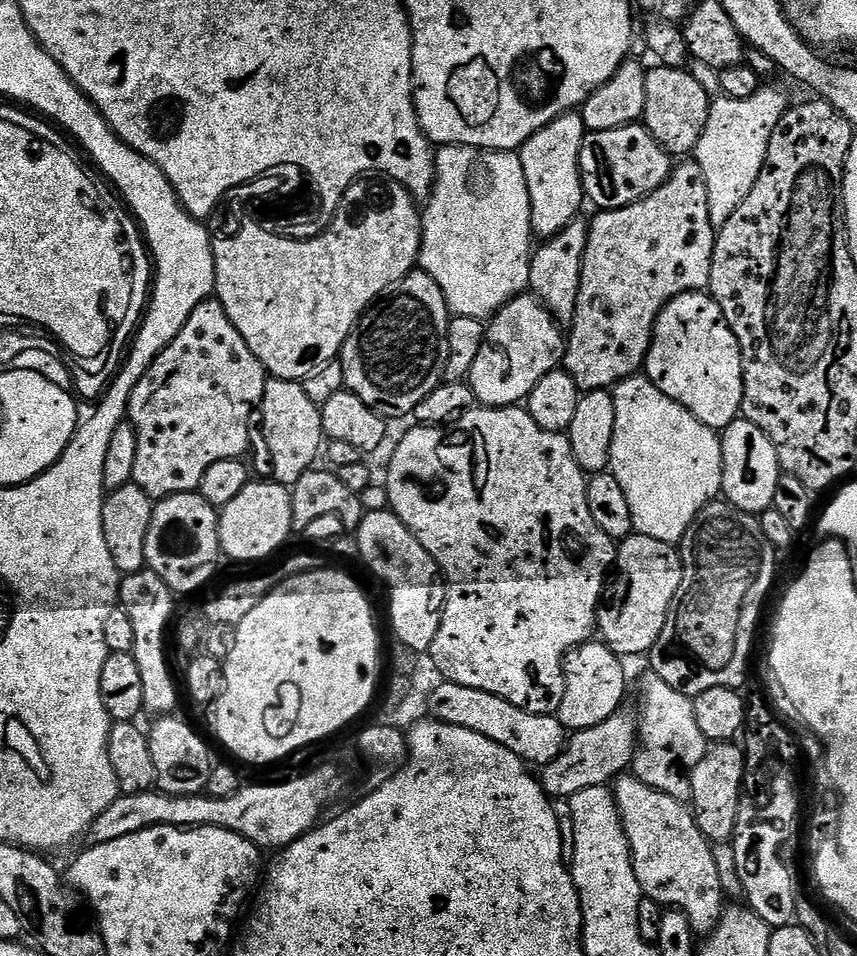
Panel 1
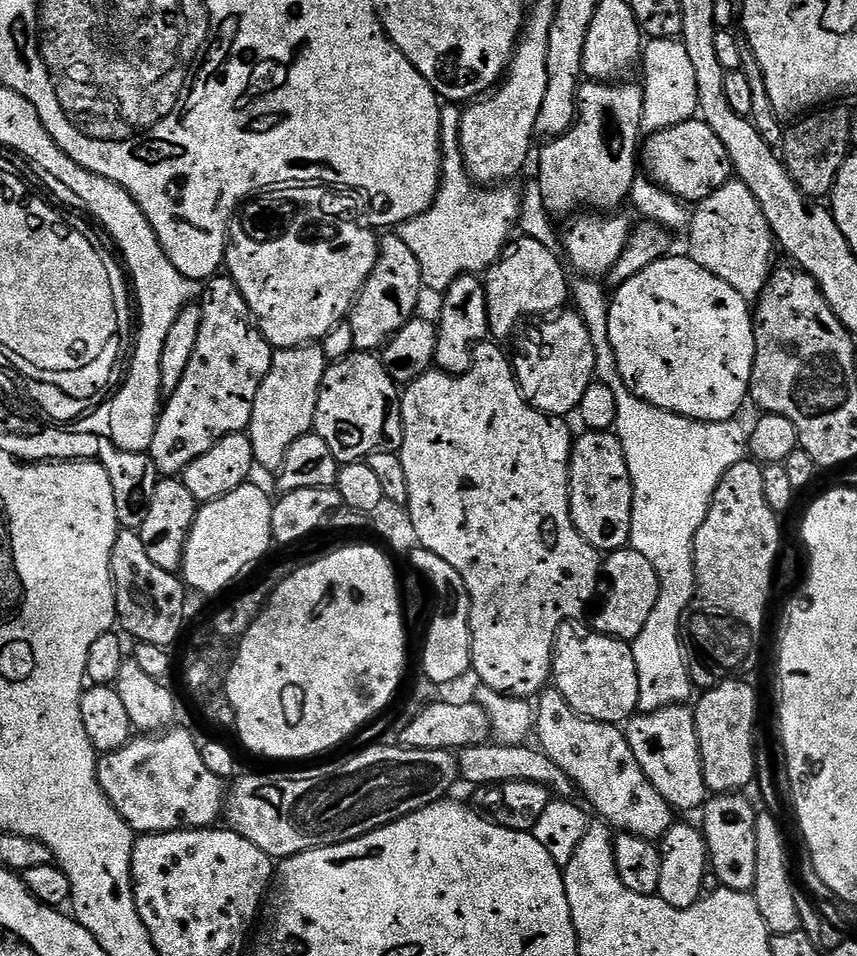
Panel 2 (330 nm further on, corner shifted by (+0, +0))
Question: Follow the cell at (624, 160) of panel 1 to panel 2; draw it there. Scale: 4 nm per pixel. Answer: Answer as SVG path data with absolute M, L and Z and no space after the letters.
M699 118L687 120L673 128L664 128L660 132L649 135L642 144L642 168L643 171L644 168L648 171L648 176L652 179L649 181L655 187L663 188L681 202L704 200L710 194L714 194L716 188L727 184L734 176L730 154L726 154L726 146L722 146L721 140L714 135L714 130L710 130L710 126L706 126L706 122Z

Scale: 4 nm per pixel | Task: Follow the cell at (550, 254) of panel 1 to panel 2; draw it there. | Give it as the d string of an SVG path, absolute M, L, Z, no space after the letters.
M628 82L581 83L576 92L578 107L571 130L543 145L545 148L540 152L540 200L550 215L575 217L581 211L580 207L604 214L619 209L616 207L623 200L627 201L633 188L637 187L636 168L638 172L638 145L642 140L644 122L644 89L639 83L624 83Z

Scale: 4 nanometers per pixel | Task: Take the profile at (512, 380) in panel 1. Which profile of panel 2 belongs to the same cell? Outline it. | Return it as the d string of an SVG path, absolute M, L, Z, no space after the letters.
M532 236L515 240L507 245L498 263L487 269L484 280L488 303L488 331L500 342L504 342L516 327L521 327L520 319L523 316L539 317L541 314L559 313L570 300L570 276L564 273L565 265L561 257L556 257L542 241L535 240Z

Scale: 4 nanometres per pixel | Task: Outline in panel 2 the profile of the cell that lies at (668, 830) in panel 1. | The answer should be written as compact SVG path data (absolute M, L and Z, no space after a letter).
M549 686L540 693L534 704L534 736L540 739L539 747L548 755L566 775L572 779L573 785L586 799L592 803L603 823L620 832L629 832L641 836L643 840L659 841L674 823L674 809L658 794L658 790L651 785L642 772L642 768L635 760L634 752L625 733L615 724L603 724L597 720L587 720L573 712L572 707L562 698L562 694L555 686Z

